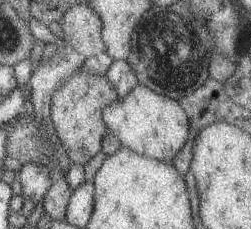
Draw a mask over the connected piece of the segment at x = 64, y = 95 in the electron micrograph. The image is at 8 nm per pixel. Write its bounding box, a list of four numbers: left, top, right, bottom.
[49,69,119,166]

